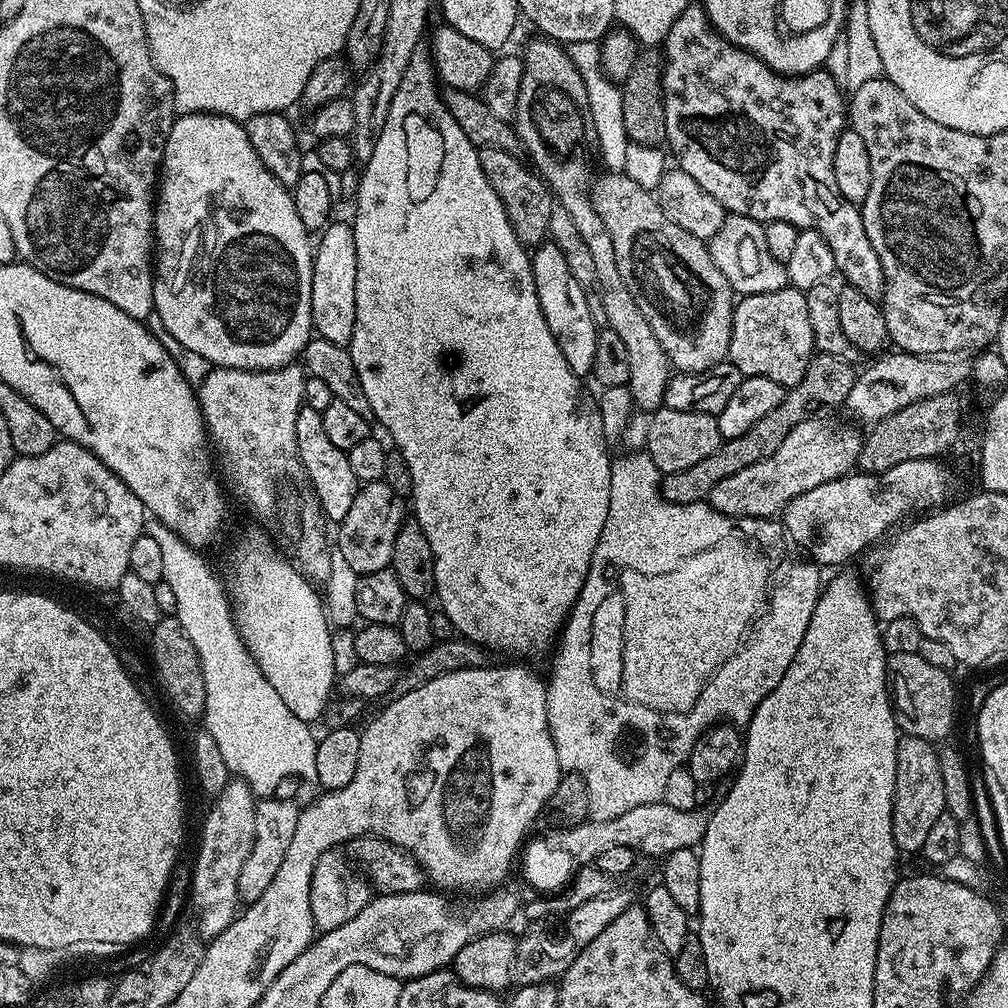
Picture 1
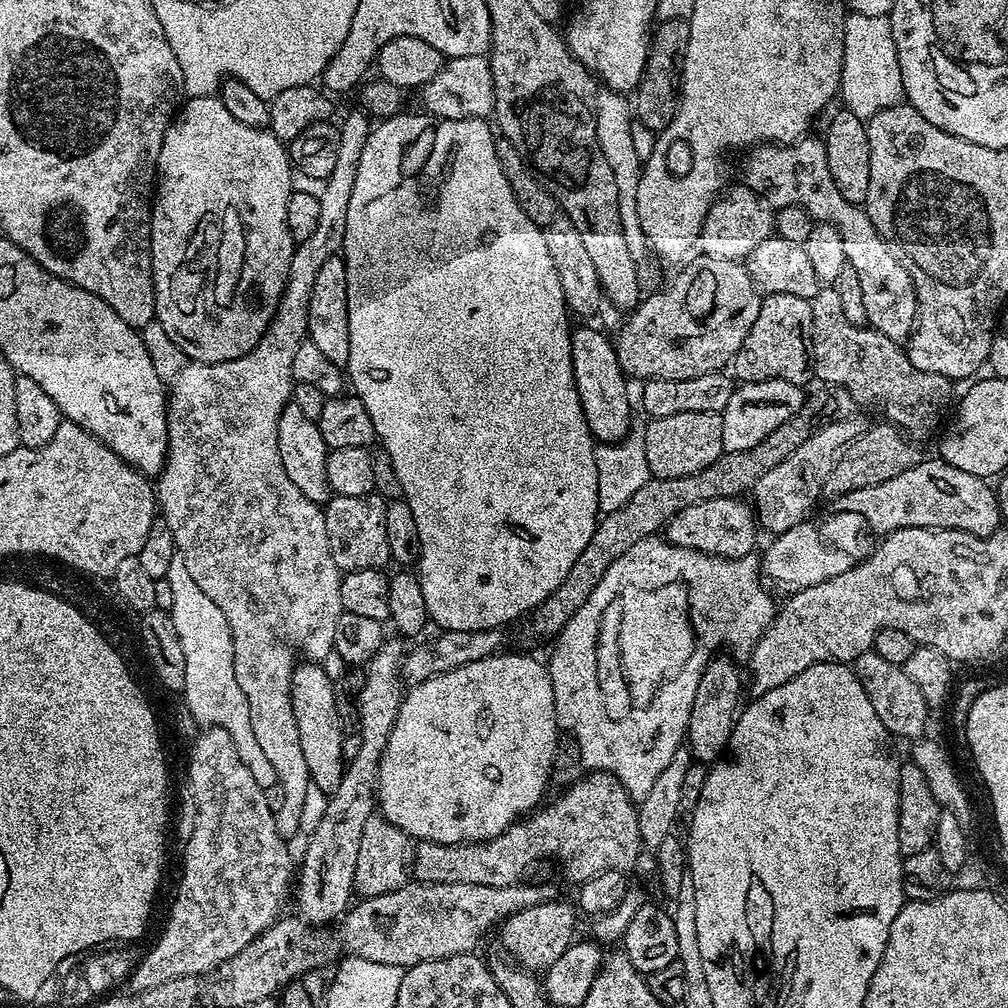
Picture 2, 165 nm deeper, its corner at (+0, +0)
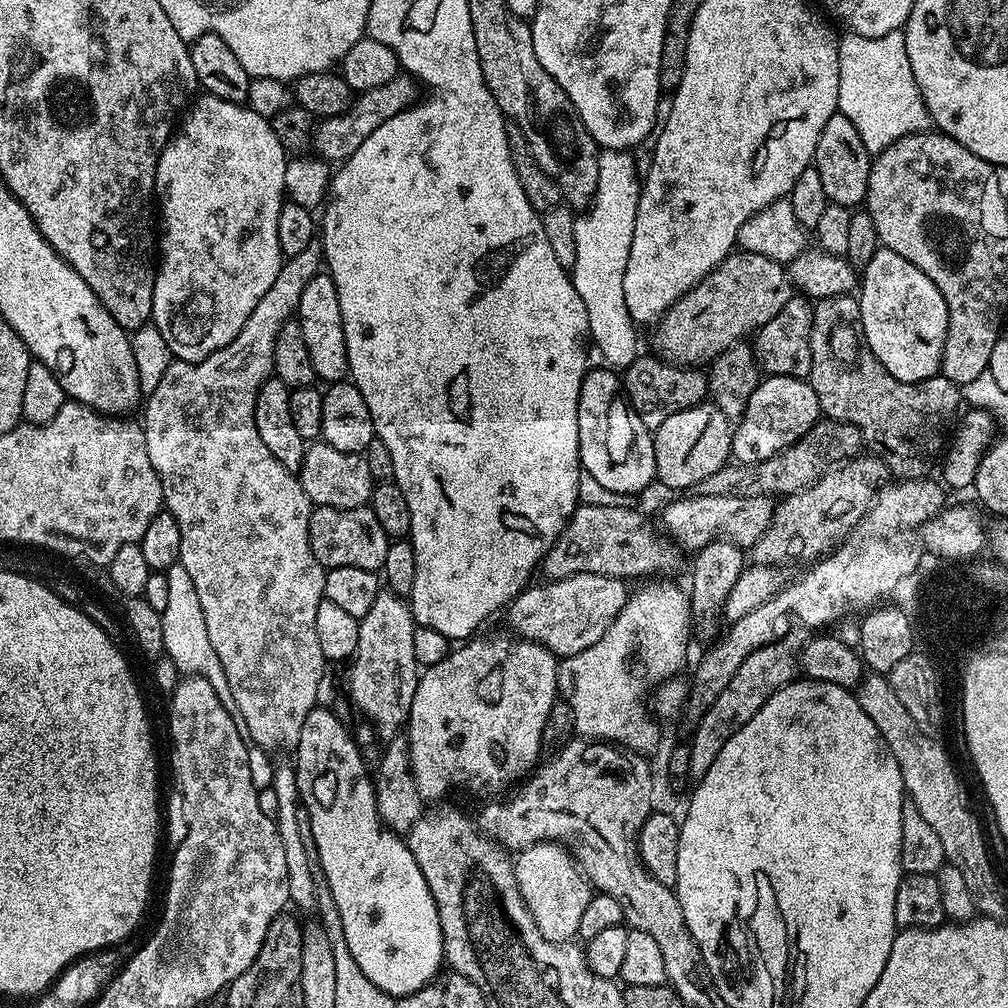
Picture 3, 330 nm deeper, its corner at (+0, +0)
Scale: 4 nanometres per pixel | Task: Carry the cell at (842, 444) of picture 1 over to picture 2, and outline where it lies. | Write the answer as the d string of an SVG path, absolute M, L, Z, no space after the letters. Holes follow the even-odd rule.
M738 496L710 498L710 502L686 506L686 510L682 510L666 525L668 543L725 558L749 555L756 544L756 532L758 533L758 521L753 505L747 499Z

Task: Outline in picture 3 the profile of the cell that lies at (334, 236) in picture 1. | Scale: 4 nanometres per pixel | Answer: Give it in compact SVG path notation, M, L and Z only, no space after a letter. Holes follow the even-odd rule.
M327 271L317 272L314 278L310 278L310 282L306 282L306 290L302 290L302 298L296 307L296 316L317 381L343 381L349 371L346 334L342 330L342 306L338 306L338 290L334 286L334 278Z

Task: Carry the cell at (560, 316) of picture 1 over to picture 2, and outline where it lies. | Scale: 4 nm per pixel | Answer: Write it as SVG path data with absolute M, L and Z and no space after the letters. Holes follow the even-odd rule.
M576 326L572 329L574 378L578 398L582 402L582 410L586 414L586 422L590 426L593 437L601 444L614 444L628 436L632 428L630 427L632 408L628 405L629 381L618 362L616 345L610 339L609 333L599 327L596 328Z

